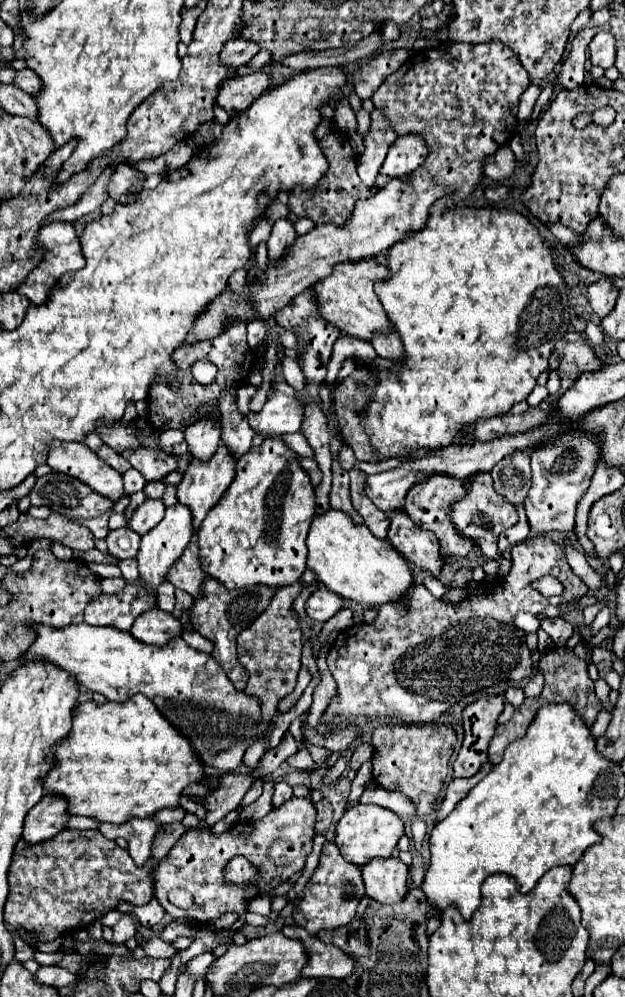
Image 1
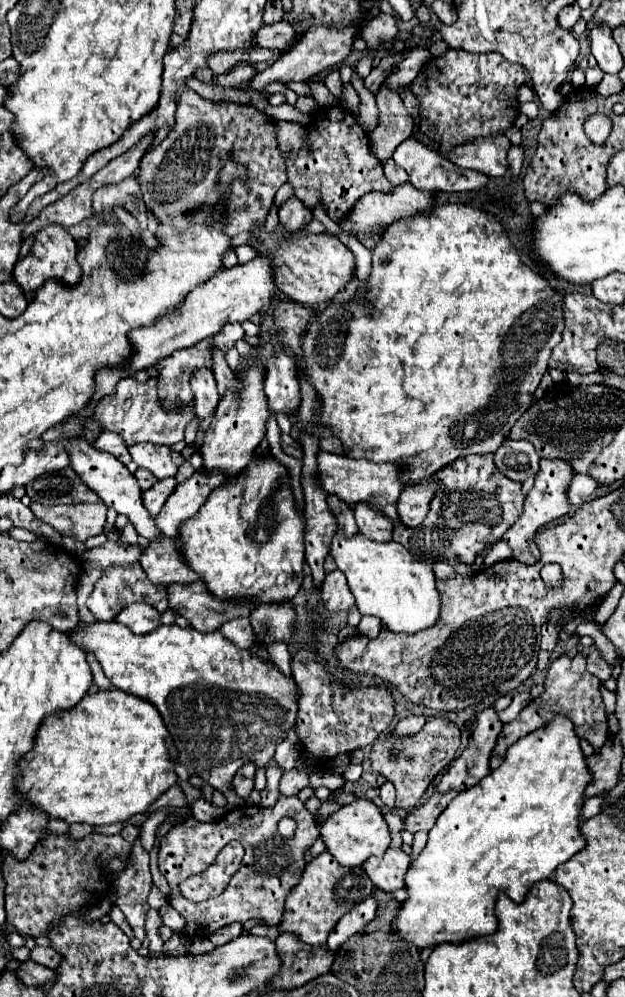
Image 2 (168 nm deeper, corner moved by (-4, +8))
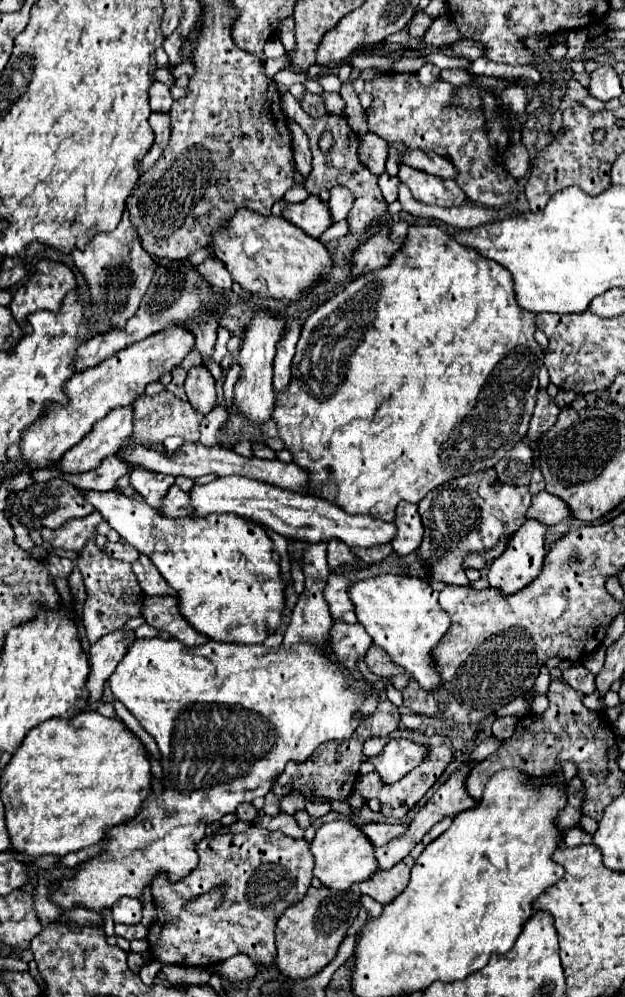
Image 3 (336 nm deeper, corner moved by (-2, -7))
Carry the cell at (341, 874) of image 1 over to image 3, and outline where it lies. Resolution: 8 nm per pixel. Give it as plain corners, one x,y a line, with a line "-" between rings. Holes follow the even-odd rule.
310,886
306,896
284,910
276,924
276,966
290,980
304,980
318,974
338,952
340,942
344,940
346,930
358,916
362,892
358,886
350,890
332,890
326,886

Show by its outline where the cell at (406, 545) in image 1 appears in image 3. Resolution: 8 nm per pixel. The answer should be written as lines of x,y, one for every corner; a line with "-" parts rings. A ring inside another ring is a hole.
494,468
468,474
432,490
432,494
418,502
418,512
424,520
424,540
418,554
428,566
428,580
468,586
468,578
464,576
464,560
470,554
484,554
492,550
502,538
516,532
516,528
524,522
530,504
532,496
528,486
502,484

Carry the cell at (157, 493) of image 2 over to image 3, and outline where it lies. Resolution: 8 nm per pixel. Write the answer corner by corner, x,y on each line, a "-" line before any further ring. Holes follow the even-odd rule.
176,484
170,486
168,494
162,498
162,506
158,508
160,514
164,514
166,518
184,518
192,512
190,508
190,500
188,500
188,492
182,492

